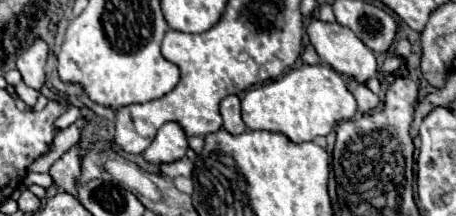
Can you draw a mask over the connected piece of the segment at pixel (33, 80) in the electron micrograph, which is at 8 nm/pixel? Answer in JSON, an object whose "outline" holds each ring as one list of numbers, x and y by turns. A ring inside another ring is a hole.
{"outline":[[36,40,24,54,18,56,18,72,26,86,40,90,44,86,44,64,48,58,48,46,44,40]]}

